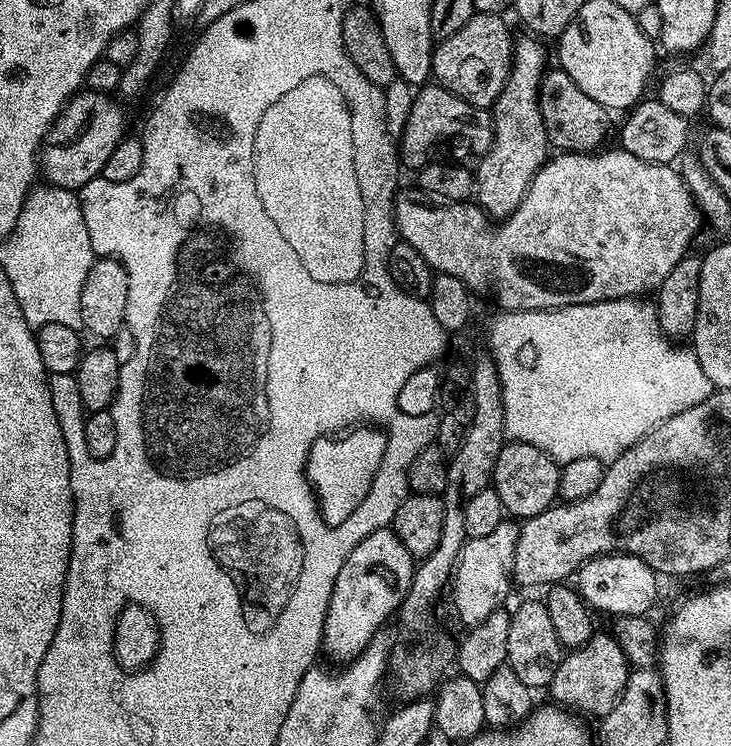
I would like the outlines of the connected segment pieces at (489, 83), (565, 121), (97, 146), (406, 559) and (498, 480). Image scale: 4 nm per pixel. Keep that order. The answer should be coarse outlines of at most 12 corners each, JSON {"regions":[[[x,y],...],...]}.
{"regions":[[[477,12],[432,50],[435,83],[491,109],[514,35]],[[562,70],[545,71],[540,109],[560,152],[601,147],[612,120]],[[81,90],[42,149],[42,172],[79,190],[125,139],[111,95]],[[391,530],[354,546],[325,653],[351,662],[399,613],[414,571]],[[505,442],[491,488],[509,517],[553,507],[561,465]]]}

